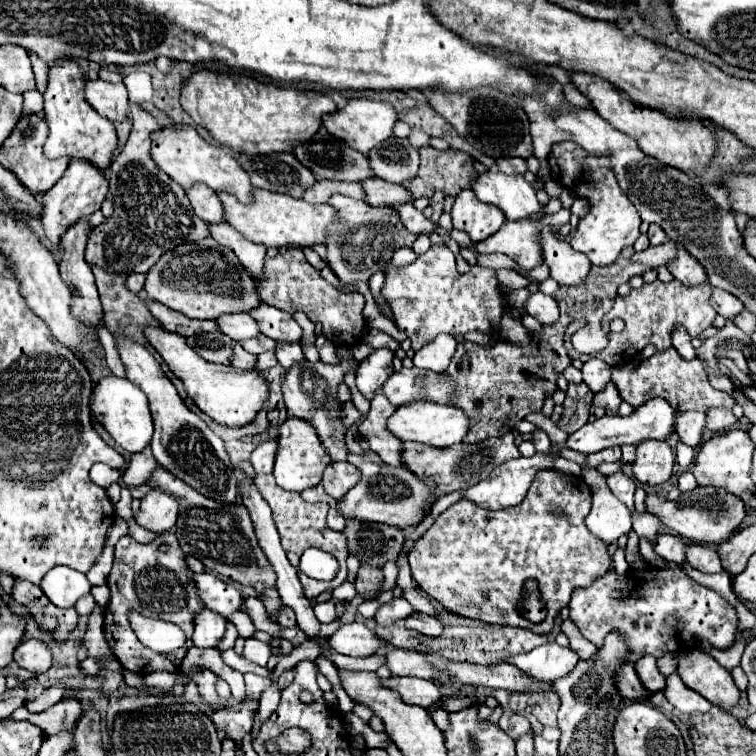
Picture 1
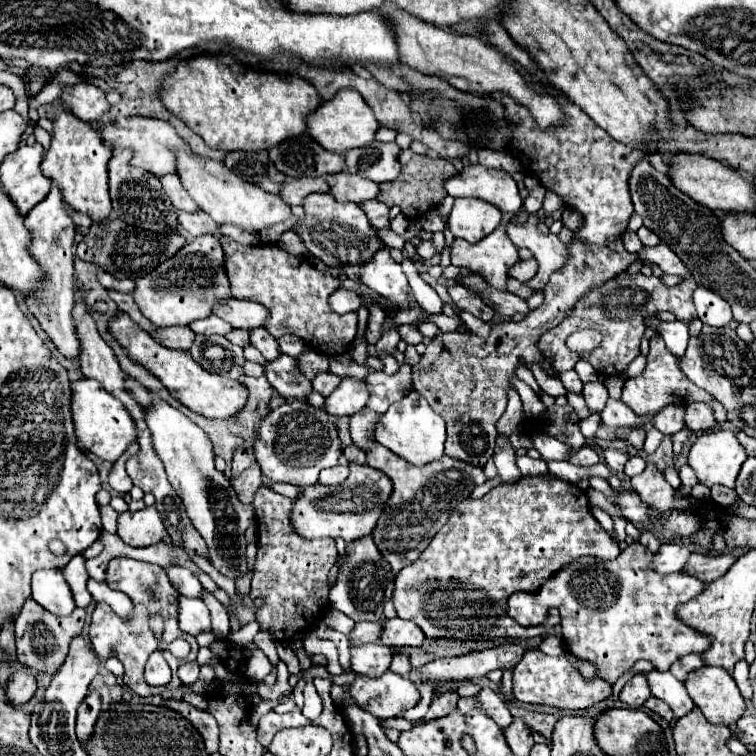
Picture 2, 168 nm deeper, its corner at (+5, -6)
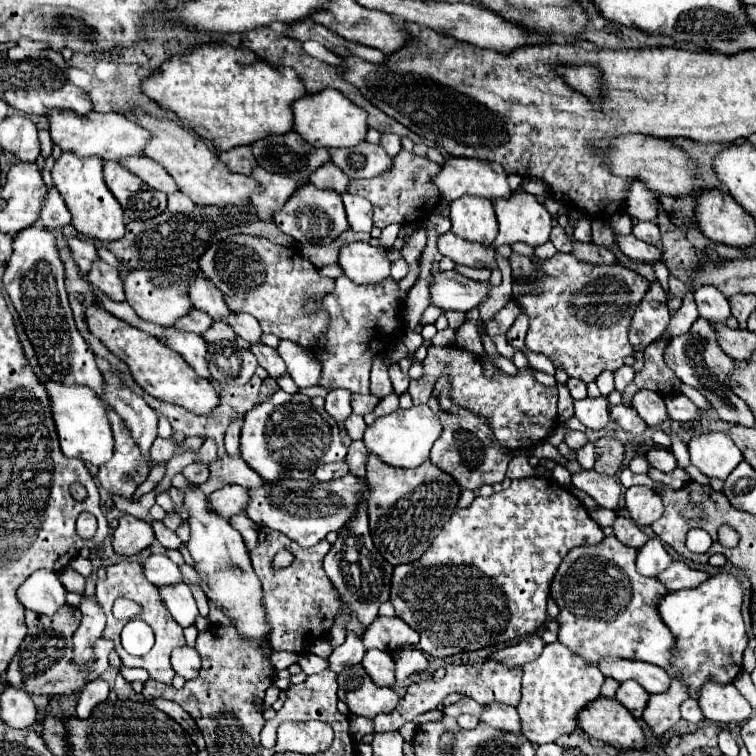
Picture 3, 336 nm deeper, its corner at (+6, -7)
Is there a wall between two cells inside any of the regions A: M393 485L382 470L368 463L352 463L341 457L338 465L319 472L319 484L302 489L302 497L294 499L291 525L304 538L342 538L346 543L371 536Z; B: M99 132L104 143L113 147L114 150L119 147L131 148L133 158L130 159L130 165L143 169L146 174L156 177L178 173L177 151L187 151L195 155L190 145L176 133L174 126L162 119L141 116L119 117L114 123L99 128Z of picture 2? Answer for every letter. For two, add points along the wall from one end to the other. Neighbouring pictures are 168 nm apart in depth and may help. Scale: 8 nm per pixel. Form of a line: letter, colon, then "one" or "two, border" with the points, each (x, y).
A: two, border (349, 462), (348, 475), (339, 483), (336, 485), (319, 484)
B: one

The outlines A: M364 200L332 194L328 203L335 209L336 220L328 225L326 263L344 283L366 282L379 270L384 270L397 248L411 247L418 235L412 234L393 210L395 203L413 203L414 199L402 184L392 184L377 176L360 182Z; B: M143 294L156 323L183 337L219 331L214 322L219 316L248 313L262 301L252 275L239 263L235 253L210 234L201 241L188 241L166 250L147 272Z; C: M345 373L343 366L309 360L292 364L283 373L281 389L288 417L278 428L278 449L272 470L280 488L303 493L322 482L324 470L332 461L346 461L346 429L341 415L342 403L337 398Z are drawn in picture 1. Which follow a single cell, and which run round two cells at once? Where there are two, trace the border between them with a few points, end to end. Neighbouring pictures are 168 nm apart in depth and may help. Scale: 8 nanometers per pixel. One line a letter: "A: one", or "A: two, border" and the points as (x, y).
A: two, border (363, 201), (371, 205), (391, 207)
B: two, border (145, 298), (151, 297), (194, 319), (213, 320)
C: two, border (288, 416), (300, 416), (307, 421), (318, 434), (323, 447), (332, 460)

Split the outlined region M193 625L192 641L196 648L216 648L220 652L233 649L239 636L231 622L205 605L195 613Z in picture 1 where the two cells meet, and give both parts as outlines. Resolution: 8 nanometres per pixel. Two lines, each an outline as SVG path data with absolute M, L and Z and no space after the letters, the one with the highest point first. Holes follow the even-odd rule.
M205 605L200 607L193 618L194 633L192 637L196 648L215 648L226 632L226 619L212 612Z
M228 622L226 624L226 632L223 634L222 640L218 642L216 645L216 649L220 652L225 651L227 649L233 649L235 642L239 636L239 632L237 632L237 628L231 624L231 622Z

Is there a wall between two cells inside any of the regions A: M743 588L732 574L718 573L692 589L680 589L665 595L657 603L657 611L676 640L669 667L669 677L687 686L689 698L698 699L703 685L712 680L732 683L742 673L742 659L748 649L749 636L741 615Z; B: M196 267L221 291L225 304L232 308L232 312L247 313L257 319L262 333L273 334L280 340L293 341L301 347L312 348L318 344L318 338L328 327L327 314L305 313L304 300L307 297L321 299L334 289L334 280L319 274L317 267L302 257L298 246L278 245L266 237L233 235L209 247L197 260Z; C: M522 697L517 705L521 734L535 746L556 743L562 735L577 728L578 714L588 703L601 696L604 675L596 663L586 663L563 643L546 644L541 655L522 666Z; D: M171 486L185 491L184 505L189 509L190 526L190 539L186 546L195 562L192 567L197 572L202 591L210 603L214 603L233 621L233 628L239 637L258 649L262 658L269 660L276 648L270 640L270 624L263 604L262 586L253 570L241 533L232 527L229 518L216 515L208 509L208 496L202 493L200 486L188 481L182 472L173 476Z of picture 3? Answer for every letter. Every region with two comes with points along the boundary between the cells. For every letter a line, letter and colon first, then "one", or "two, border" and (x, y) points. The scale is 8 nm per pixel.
A: one
B: one
C: one
D: one

